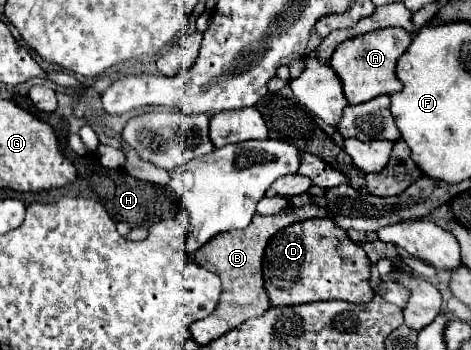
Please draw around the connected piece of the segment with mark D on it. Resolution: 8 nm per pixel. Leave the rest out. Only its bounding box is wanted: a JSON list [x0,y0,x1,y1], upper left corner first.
[264,218,374,306]

